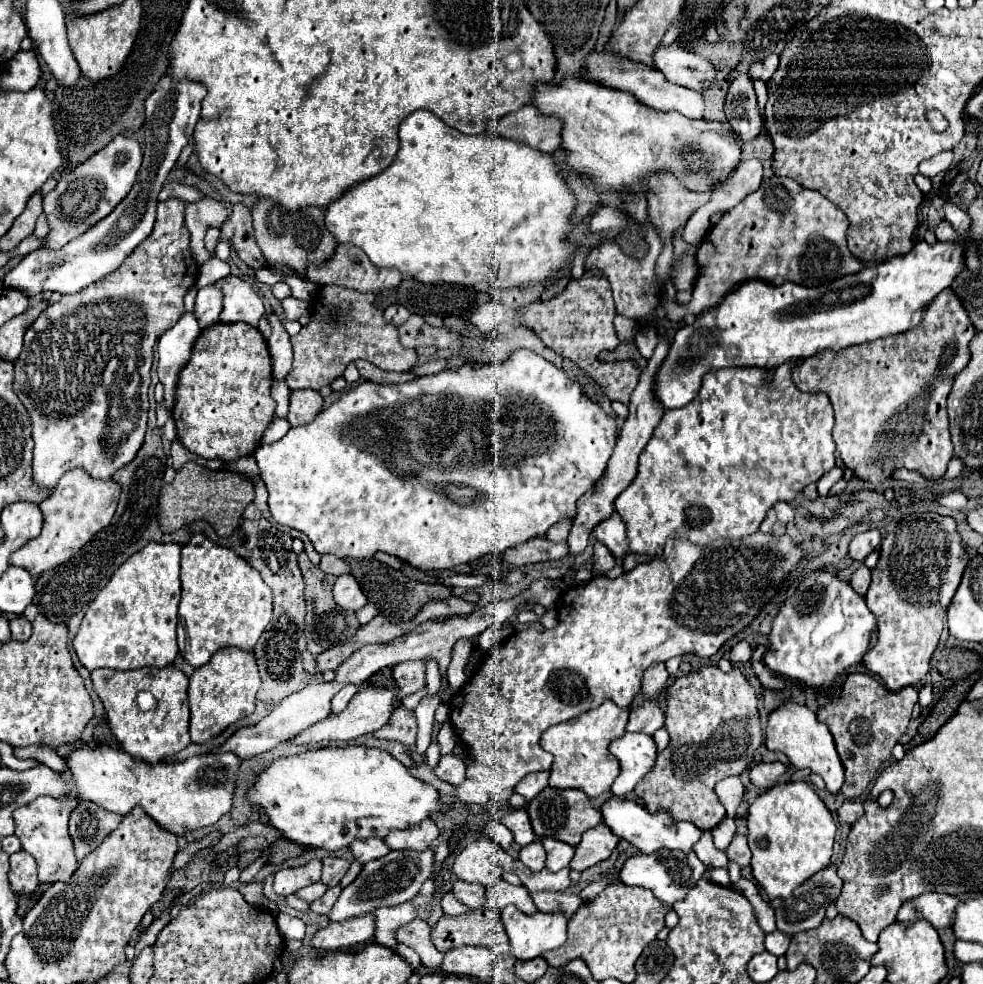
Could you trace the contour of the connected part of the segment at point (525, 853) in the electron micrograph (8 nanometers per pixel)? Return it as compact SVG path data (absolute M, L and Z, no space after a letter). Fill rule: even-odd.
M536 839L536 841L532 841L530 845L522 847L522 851L520 851L520 861L522 861L528 869L532 869L532 871L540 871L540 869L544 867L544 863L546 863L546 851L544 851L544 847L542 847L542 841Z

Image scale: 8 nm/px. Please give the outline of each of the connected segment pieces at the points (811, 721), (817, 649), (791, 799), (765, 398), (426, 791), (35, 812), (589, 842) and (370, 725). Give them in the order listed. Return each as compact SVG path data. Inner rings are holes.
M784 703L776 711L772 711L768 717L764 743L770 751L782 751L790 759L790 765L794 765L796 769L810 769L812 773L820 775L830 793L838 793L846 781L846 771L834 747L832 733L828 731L828 727L824 727L824 723L818 721L816 713L812 713L806 705Z
M814 569L806 573L774 617L764 663L770 671L800 681L806 687L828 689L842 675L862 665L876 627L878 619L866 607L864 595L856 593L850 583L842 581L836 573Z
M804 781L784 783L762 793L748 815L752 875L768 899L788 899L796 887L830 865L836 825L826 803Z
M784 363L776 367L774 371L760 369L760 367L734 367L734 369L724 369L724 371L710 371L702 379L702 387L698 395L692 399L682 409L668 409L660 421L660 425L654 429L652 439L640 453L640 463L638 463L638 473L630 487L618 495L616 499L616 511L626 523L626 537L628 537L628 551L630 553L648 553L648 555L662 555L662 547L668 537L684 537L692 541L694 545L708 545L716 539L742 539L746 535L752 535L758 531L766 511L776 503L776 501L794 501L802 489L810 483L818 483L818 479L828 473L834 467L834 439L832 439L832 429L834 429L834 411L824 393L804 393L792 383L792 363Z
M328 747L278 759L262 771L250 789L248 799L252 805L262 807L270 823L288 839L326 851L338 851L356 839L384 839L392 829L410 829L420 825L424 819L432 819L442 813L442 801L436 787L412 777L408 769L386 751L370 747Z
M42 795L30 805L18 809L12 817L16 823L16 837L22 843L22 849L30 853L36 863L38 863L38 879L44 885L52 885L56 881L68 881L74 871L78 869L76 857L74 857L74 847L72 847L72 837L68 833L68 819L70 813L76 809L78 801L74 797L50 797Z
M600 823L596 827L588 829L582 835L580 845L576 847L576 855L570 863L570 869L584 871L584 869L608 859L612 855L612 851L618 847L618 843L620 843L620 837L614 835L606 823Z
M366 685L350 699L348 707L340 715L328 715L324 721L314 723L312 727L308 727L300 735L296 735L292 741L294 743L350 741L350 739L356 739L356 737L362 737L362 735L382 729L390 721L396 707L398 707L398 687L370 687L370 685Z

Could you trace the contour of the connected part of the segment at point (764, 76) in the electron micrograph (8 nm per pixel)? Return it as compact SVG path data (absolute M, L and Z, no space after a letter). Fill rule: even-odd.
M772 53L772 55L768 55L764 61L758 61L758 63L754 63L752 67L750 67L750 77L752 79L762 79L762 81L768 81L772 75L774 75L774 71L778 69L778 55L776 53Z

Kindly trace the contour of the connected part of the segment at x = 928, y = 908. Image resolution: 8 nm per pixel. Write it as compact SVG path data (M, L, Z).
M930 893L930 895L920 895L898 911L898 921L918 921L926 919L934 929L952 929L954 927L954 915L956 907L962 901L952 895L942 895L942 893Z

